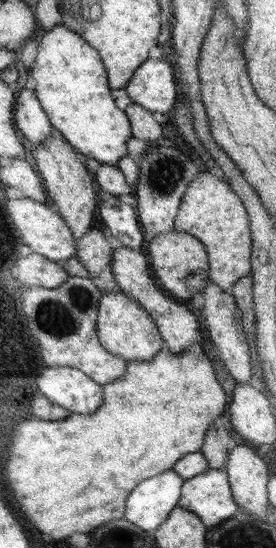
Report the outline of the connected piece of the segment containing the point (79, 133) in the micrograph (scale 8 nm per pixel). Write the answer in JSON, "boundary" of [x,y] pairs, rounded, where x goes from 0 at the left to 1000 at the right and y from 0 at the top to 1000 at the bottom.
{"boundary":[[[239,46],[181,53],[138,78],[123,122],[101,131],[130,148],[123,170],[174,208],[181,226],[225,243],[275,277],[370,297],[348,312],[359,343],[420,359],[478,352],[482,339],[420,305],[420,297],[464,283],[475,226],[399,172],[388,130],[362,99]]]}

